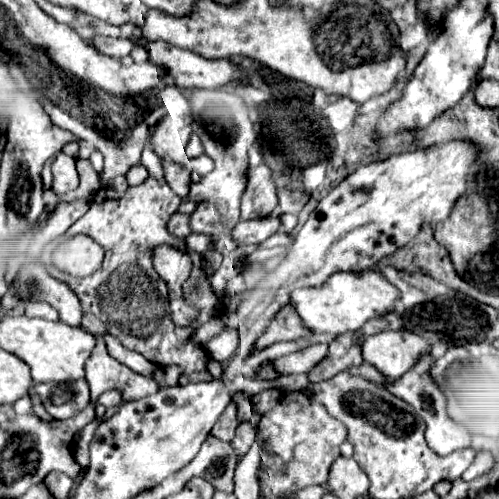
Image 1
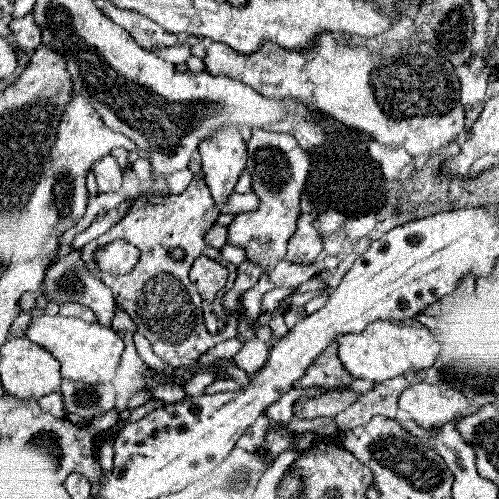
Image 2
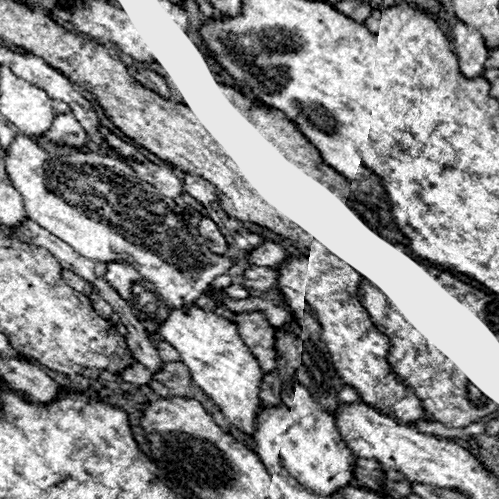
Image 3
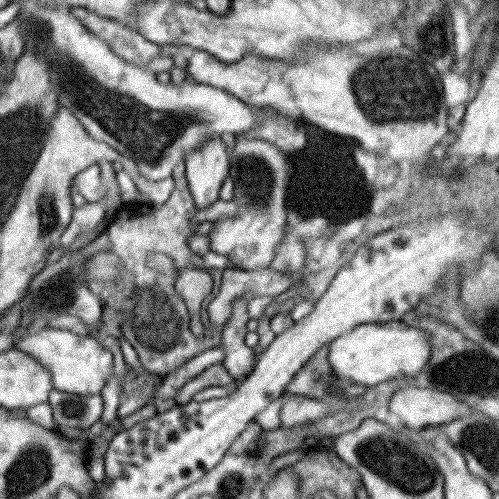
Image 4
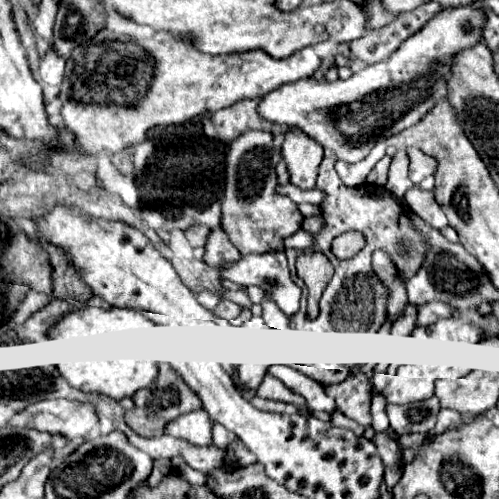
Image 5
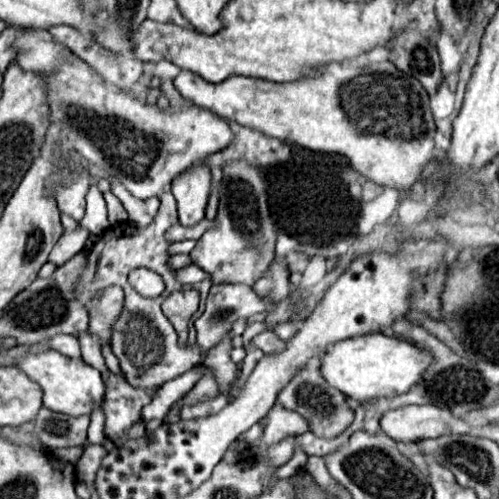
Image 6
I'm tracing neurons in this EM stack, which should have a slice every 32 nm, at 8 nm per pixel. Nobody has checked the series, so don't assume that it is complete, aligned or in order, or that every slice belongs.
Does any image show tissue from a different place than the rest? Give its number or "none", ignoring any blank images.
3

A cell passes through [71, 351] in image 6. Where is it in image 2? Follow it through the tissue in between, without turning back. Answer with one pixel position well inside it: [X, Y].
[79, 311]

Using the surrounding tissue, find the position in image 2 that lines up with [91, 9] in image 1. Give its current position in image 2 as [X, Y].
[149, 13]

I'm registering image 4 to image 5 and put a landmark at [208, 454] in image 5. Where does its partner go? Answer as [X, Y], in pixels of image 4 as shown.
[280, 435]

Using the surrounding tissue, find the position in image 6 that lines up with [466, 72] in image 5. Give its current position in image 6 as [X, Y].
[27, 97]

